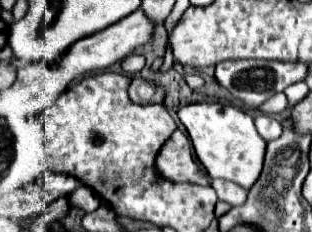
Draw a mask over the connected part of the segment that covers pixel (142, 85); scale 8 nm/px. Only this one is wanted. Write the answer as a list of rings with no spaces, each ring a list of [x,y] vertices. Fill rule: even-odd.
[[[135,76],[133,84],[129,86],[129,96],[137,104],[157,104],[157,102],[165,102],[165,88],[151,80]]]

